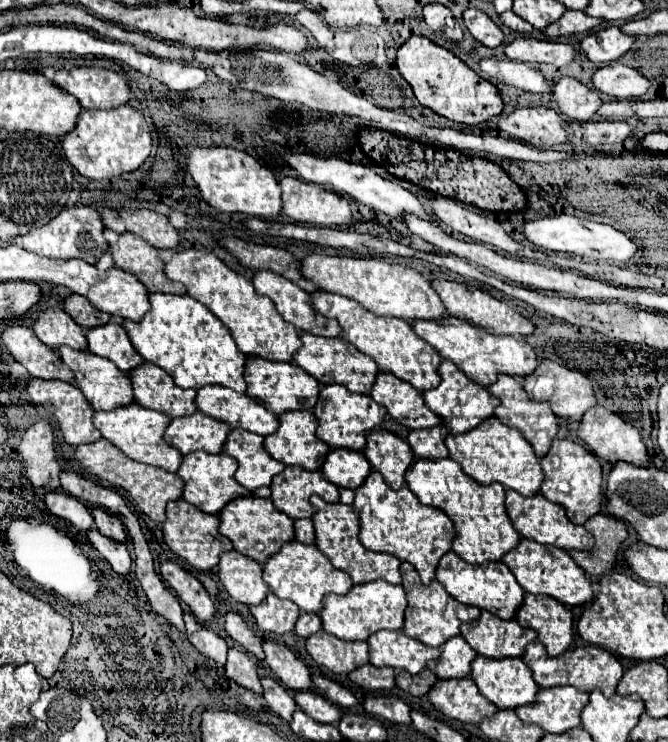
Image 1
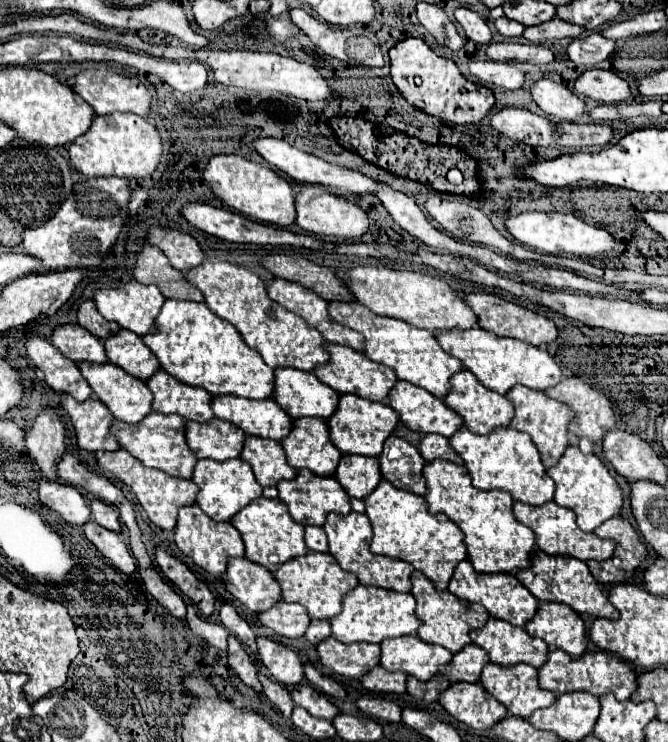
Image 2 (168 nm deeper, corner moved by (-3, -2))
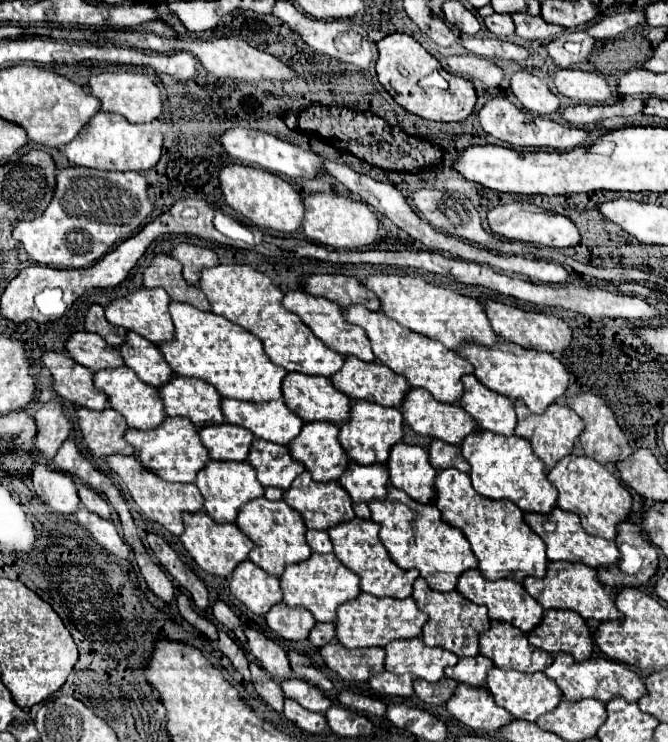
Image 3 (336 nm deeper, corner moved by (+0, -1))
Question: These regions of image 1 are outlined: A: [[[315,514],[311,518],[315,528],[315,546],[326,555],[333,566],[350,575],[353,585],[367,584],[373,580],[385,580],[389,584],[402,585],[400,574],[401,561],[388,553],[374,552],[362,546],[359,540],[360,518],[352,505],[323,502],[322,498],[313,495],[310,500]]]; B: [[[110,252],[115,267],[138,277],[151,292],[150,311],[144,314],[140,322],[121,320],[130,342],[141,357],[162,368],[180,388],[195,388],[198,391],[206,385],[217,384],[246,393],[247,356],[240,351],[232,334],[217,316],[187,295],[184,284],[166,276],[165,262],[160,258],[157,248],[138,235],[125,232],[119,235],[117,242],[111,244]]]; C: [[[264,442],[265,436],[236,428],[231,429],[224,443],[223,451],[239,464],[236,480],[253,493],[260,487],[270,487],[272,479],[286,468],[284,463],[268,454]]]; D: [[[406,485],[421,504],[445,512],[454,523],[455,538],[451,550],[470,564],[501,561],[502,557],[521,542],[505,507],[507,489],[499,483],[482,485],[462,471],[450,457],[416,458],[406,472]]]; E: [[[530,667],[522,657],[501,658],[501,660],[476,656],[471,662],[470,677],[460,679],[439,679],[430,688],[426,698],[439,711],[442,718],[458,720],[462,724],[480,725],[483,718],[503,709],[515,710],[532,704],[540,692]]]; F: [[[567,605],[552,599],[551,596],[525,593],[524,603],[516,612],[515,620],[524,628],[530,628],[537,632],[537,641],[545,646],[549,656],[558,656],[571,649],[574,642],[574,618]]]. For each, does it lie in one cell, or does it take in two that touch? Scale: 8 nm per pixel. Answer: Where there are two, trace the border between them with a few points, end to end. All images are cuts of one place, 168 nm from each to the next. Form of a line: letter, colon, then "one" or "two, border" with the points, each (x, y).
A: one
B: two, border (151, 293), (166, 292), (186, 295)
C: one
D: one
E: two, border (471, 676), (471, 680), (477, 689), (498, 708)
F: one

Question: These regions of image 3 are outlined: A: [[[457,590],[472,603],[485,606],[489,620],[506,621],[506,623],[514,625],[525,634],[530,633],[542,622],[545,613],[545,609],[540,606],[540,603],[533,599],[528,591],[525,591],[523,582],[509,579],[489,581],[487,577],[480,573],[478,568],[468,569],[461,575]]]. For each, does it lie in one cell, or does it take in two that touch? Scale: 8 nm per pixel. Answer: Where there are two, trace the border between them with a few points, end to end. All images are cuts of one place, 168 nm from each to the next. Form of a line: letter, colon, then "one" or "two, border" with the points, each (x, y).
A: one

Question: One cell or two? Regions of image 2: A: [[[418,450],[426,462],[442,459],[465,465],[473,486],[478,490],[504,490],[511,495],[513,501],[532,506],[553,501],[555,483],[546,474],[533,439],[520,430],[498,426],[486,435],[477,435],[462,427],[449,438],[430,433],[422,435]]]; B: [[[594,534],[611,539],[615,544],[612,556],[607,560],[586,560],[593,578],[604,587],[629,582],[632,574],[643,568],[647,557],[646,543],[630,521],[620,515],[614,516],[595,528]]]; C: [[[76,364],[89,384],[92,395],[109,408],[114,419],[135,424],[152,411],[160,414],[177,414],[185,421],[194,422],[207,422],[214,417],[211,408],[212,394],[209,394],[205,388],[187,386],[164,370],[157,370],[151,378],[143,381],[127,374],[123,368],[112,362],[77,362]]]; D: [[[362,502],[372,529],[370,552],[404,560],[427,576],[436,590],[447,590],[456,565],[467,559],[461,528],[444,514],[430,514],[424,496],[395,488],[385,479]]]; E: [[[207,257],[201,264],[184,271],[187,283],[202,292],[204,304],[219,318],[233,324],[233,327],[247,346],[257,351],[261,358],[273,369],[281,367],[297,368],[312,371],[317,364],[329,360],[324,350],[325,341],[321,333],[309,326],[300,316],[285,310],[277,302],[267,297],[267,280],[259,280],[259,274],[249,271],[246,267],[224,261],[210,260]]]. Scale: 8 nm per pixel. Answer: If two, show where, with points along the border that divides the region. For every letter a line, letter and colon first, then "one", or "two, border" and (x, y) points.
A: two, border (448, 438), (452, 449), (464, 464)
B: one
C: two, border (145, 381), (144, 383), (152, 396), (150, 404), (152, 410)
D: one
E: one

